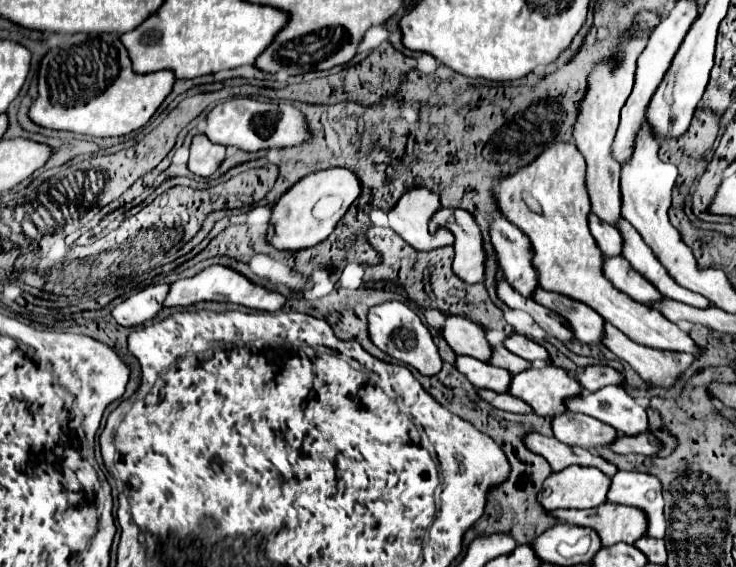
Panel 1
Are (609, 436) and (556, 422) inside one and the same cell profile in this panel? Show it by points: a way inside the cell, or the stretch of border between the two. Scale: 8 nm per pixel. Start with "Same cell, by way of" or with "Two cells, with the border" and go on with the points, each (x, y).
Same cell, by way of (605, 439)

